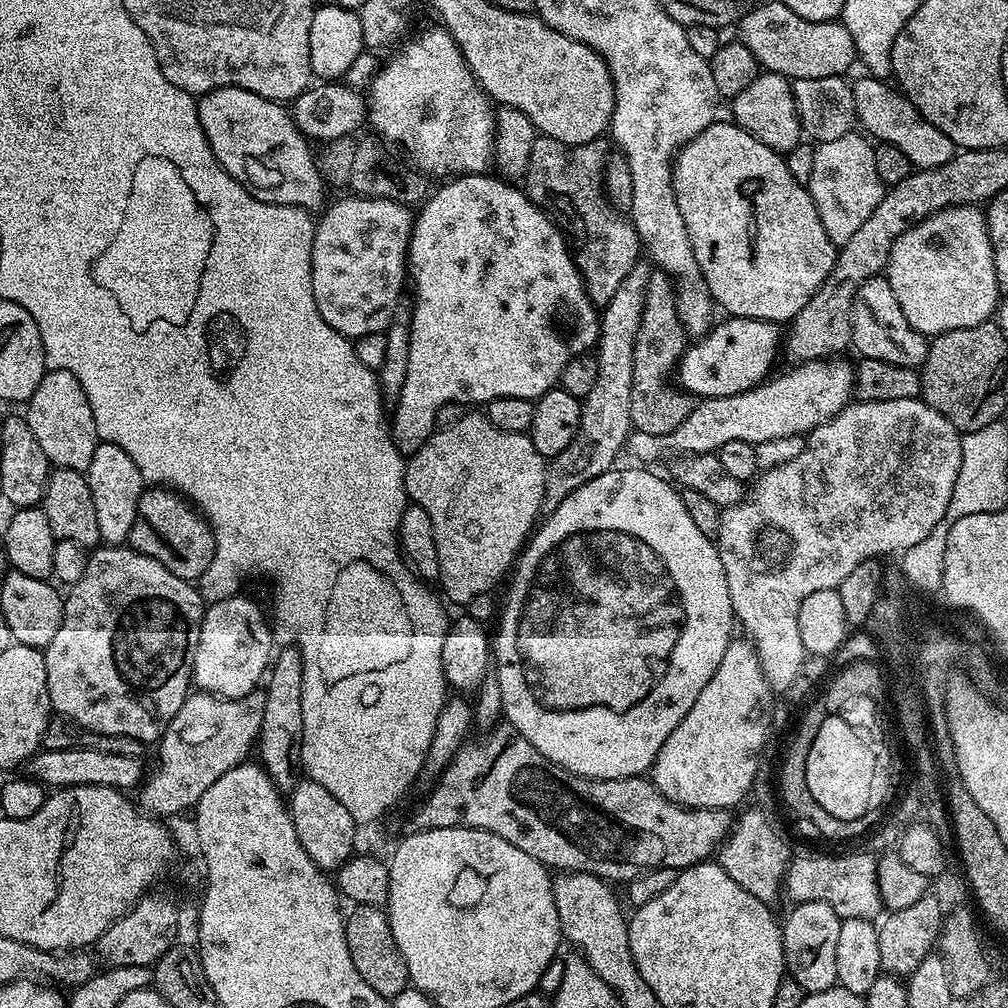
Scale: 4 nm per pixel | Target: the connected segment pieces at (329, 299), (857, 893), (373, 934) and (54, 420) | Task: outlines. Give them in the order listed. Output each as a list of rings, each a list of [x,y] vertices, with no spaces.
[[[347,195],[334,201],[332,205],[329,203],[315,221],[316,233],[312,239],[312,285],[314,302],[318,302],[318,314],[322,314],[322,318],[326,318],[326,322],[334,326],[334,330],[338,330],[338,334],[355,338],[387,332],[396,307],[402,303],[400,291],[406,288],[408,243],[412,237],[414,212],[409,205],[393,200]]]
[[[808,852],[805,856],[793,855],[784,875],[784,892],[792,902],[826,902],[845,920],[862,918],[875,921],[885,907],[880,896],[877,857],[868,852],[852,852],[849,856],[827,856],[824,852]]]
[[[357,904],[345,915],[344,933],[346,946],[350,950],[350,958],[354,962],[354,970],[362,974],[366,986],[370,986],[378,994],[395,998],[402,990],[409,987],[408,967],[398,950],[398,942],[394,942],[394,930],[388,921],[387,911],[383,907]]]
[[[54,368],[45,371],[42,382],[38,382],[38,390],[34,390],[32,397],[26,401],[26,408],[30,431],[34,433],[34,438],[38,438],[38,446],[42,446],[49,465],[87,473],[98,437],[94,414],[90,410],[90,402],[86,402],[86,390],[82,390],[82,382],[78,382],[70,370]]]

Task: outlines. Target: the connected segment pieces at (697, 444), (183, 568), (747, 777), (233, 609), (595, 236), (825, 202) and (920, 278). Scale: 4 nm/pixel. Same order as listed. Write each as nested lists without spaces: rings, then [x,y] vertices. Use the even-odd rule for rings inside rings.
[[[844,358],[807,360],[805,364],[796,364],[792,368],[790,372],[782,376],[773,375],[742,394],[701,399],[686,422],[665,436],[633,431],[628,437],[627,455],[632,455],[636,459],[633,461],[641,465],[652,466],[664,448],[675,454],[701,456],[707,452],[719,453],[726,442],[758,445],[774,438],[804,436],[837,416],[853,399],[854,368]]]
[[[163,486],[145,487],[135,509],[136,521],[130,525],[127,543],[137,552],[154,558],[154,562],[162,562],[170,574],[178,574],[178,578],[189,582],[199,581],[200,575],[210,566],[216,549],[208,521],[179,492]]]
[[[744,638],[733,639],[722,654],[722,663],[714,670],[714,678],[706,682],[698,702],[690,706],[690,714],[666,738],[662,750],[650,769],[650,779],[661,794],[673,804],[684,808],[735,809],[735,804],[747,794],[756,780],[760,768],[760,751],[768,740],[768,727],[772,724],[772,695],[774,689],[764,677],[756,649]]]
[[[237,594],[205,607],[202,626],[198,630],[198,646],[194,650],[193,685],[201,692],[211,692],[213,696],[222,696],[225,700],[237,700],[257,691],[259,684],[256,683],[265,679],[274,656],[272,632],[264,621],[264,612],[250,597],[244,595]]]
[[[537,135],[534,150],[530,150],[526,173],[528,196],[556,221],[560,231],[564,233],[570,245],[572,261],[576,263],[576,269],[584,280],[586,294],[597,306],[606,305],[610,298],[614,298],[618,286],[622,286],[622,278],[630,274],[630,270],[642,256],[640,235],[632,225],[631,219],[627,215],[619,216],[616,213],[619,211],[604,194],[604,163],[610,151],[609,145],[604,143],[603,139],[599,139],[585,144],[563,144],[549,136]]]
[[[851,131],[842,138],[834,138],[834,142],[815,145],[814,170],[806,186],[818,210],[818,218],[822,218],[822,226],[826,226],[826,234],[837,246],[850,242],[862,222],[874,214],[874,206],[882,202],[886,191],[874,167],[875,147],[863,135],[856,135]]]
[[[958,204],[944,208],[940,212],[934,213],[933,216],[928,216],[922,222],[918,222],[913,228],[907,228],[898,239],[893,240],[892,249],[888,251],[886,278],[890,282],[890,290],[894,290],[894,298],[898,298],[898,306],[902,306],[902,314],[906,314],[906,322],[910,322],[910,326],[914,330],[921,332],[925,338],[940,336],[943,332],[962,330],[966,326],[978,326],[991,321],[998,305],[1001,303],[1002,293],[998,282],[998,274],[994,270],[994,250],[990,242],[985,213],[979,207]]]

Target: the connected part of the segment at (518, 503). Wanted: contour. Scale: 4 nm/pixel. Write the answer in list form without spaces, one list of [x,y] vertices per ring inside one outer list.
[[[468,410],[465,412],[468,413],[465,416],[458,417],[453,424],[446,425],[444,429],[441,427],[439,430],[433,431],[429,440],[414,455],[407,457],[404,469],[404,491],[407,492],[409,501],[418,505],[422,510],[426,510],[426,514],[430,514],[430,522],[434,526],[434,542],[438,546],[438,566],[440,567],[439,587],[444,587],[445,593],[443,592],[443,595],[445,597],[448,595],[456,604],[468,604],[471,600],[476,600],[479,596],[486,595],[504,575],[507,577],[513,571],[518,555],[525,547],[526,541],[541,517],[540,507],[544,501],[546,474],[549,466],[549,461],[546,457],[538,454],[531,435],[523,432],[498,430],[498,426],[491,424],[483,411]]]

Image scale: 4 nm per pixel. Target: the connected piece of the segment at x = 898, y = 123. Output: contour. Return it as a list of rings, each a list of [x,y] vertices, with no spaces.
[[[867,74],[861,77],[860,81],[852,84],[856,118],[859,127],[864,127],[863,131],[873,141],[898,146],[898,150],[902,150],[902,154],[910,158],[912,167],[916,170],[937,168],[952,160],[958,149],[950,138],[946,138],[946,134],[942,134],[942,130],[938,130],[938,126],[934,126],[924,116],[921,116],[919,110],[895,87],[887,88],[884,85],[887,83],[883,79]]]

